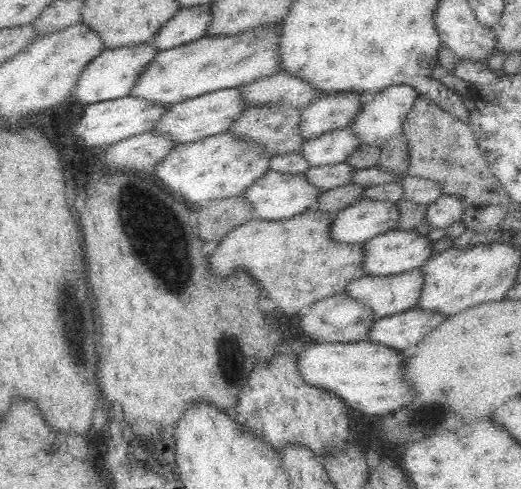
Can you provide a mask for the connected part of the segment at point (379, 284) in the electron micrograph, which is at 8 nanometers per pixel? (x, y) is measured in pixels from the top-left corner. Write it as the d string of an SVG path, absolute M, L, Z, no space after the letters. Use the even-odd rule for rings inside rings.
M421 267L391 276L365 275L349 281L345 294L367 303L375 319L413 309L423 288Z

